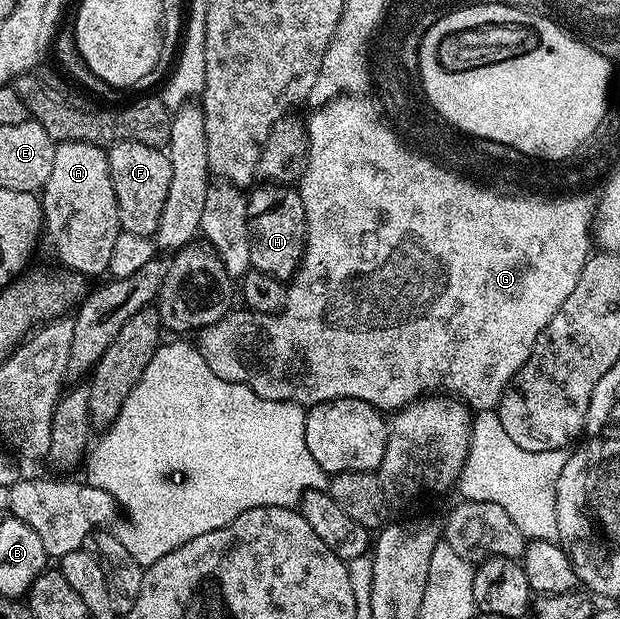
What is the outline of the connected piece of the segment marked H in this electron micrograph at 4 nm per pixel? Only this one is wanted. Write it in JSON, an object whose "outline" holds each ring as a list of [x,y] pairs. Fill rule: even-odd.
{"outline":[[[261,184],[248,195],[247,235],[250,237],[250,264],[252,269],[263,272],[267,276],[275,276],[282,280],[292,278],[305,251],[305,209],[300,193],[285,184]]]}

